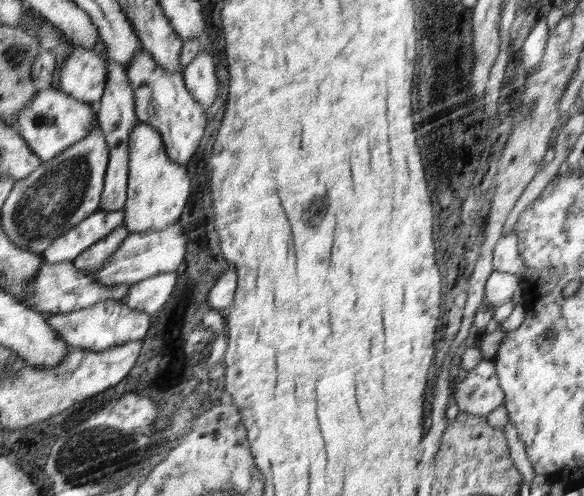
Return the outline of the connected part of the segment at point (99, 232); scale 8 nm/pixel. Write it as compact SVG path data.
M98 209L88 218L84 218L78 226L68 230L66 234L56 238L50 246L41 253L46 263L58 263L76 259L90 245L106 237L110 231L126 223L126 211L106 212Z

